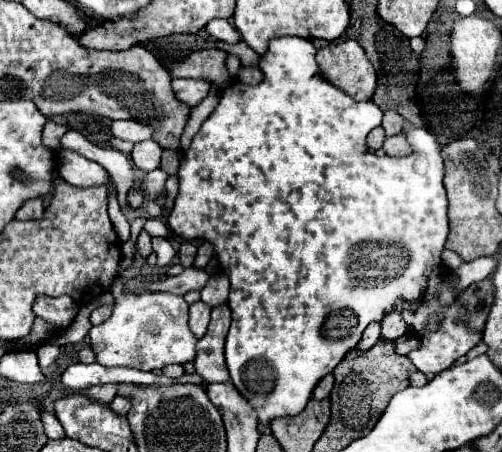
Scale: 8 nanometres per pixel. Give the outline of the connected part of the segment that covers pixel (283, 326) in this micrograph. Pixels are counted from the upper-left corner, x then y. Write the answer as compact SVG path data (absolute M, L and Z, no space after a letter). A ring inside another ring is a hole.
M277 37L271 39L267 53L261 57L259 69L265 73L263 81L259 85L245 85L241 81L235 81L235 85L229 85L221 93L219 105L213 109L213 113L203 121L201 129L191 141L191 147L185 155L185 163L179 167L179 195L177 203L173 205L173 211L169 215L169 225L173 231L183 237L183 239L209 239L215 249L215 257L221 265L221 270L225 272L230 281L231 293L229 293L229 307L233 311L233 321L231 329L227 333L227 343L225 343L225 361L231 373L231 381L237 387L237 391L257 409L257 421L259 425L265 425L267 421L273 421L277 417L291 417L297 415L305 409L307 401L311 399L311 393L315 385L319 383L321 377L331 373L345 353L353 349L365 327L371 323L371 319L383 319L383 315L397 303L401 301L417 301L405 307L403 317L409 323L409 333L417 335L421 339L421 349L411 351L411 363L421 371L421 373L439 373L447 367L451 367L459 357L463 357L473 345L481 341L481 333L471 331L467 325L463 325L465 311L453 303L449 307L439 307L437 305L437 291L439 287L431 287L433 281L443 277L443 267L441 263L441 251L449 233L447 227L447 197L445 197L445 187L443 187L443 159L439 151L437 139L425 131L423 127L409 125L407 129L407 139L409 145L413 147L413 153L407 157L375 157L369 153L365 147L365 137L367 133L381 123L381 111L373 101L355 101L331 83L327 83L319 67L315 63L315 47L311 41L303 37ZM441 313L443 325L429 333L425 331L427 315Z

